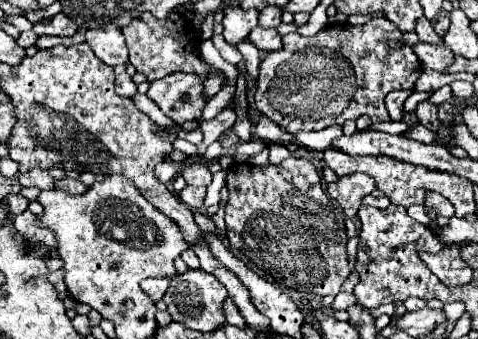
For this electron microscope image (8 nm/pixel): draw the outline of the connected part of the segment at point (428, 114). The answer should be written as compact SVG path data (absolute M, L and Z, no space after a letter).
M430 99L418 103L416 107L416 117L420 121L420 125L428 127L430 131L436 131L440 127L440 121L438 121L438 105L430 103Z

